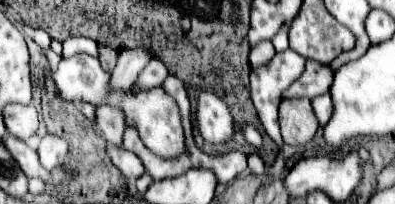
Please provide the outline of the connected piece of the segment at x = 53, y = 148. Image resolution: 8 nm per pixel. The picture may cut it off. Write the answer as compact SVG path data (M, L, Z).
M44 135L38 145L41 165L48 171L62 165L68 153L68 141L54 135Z

